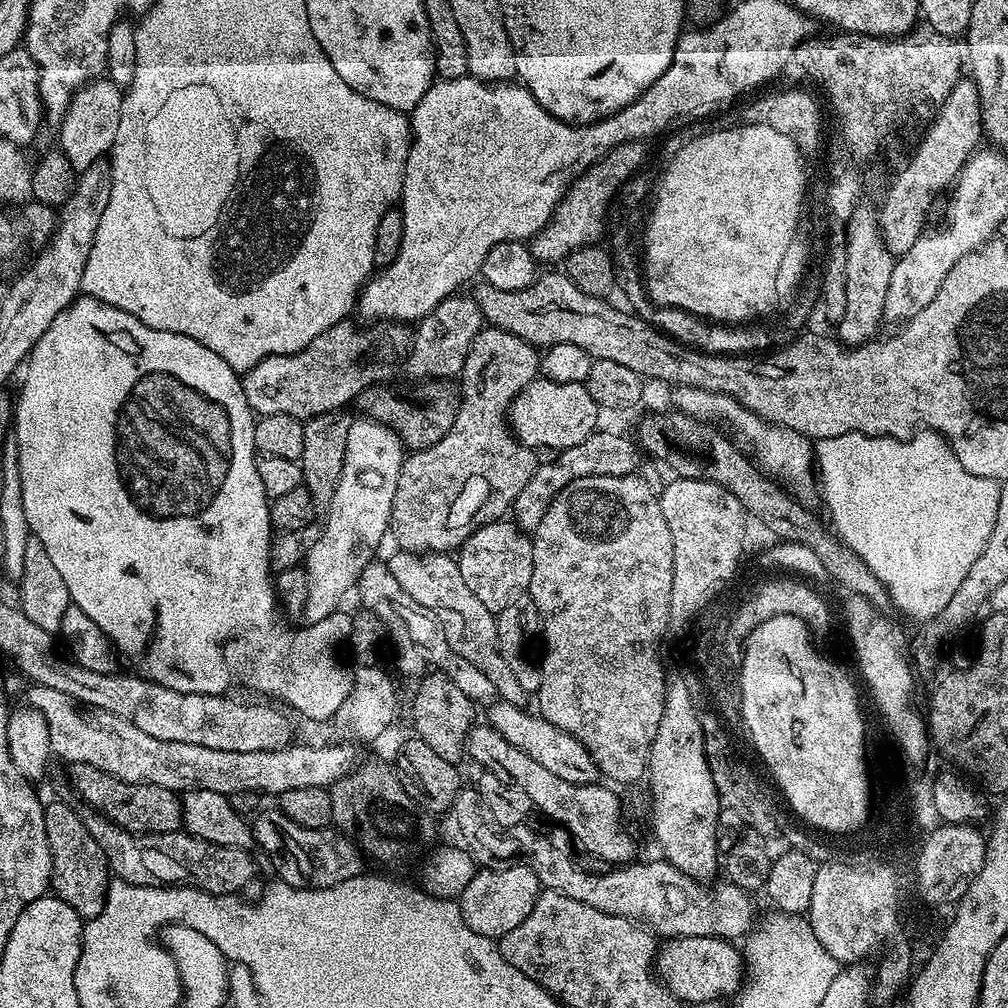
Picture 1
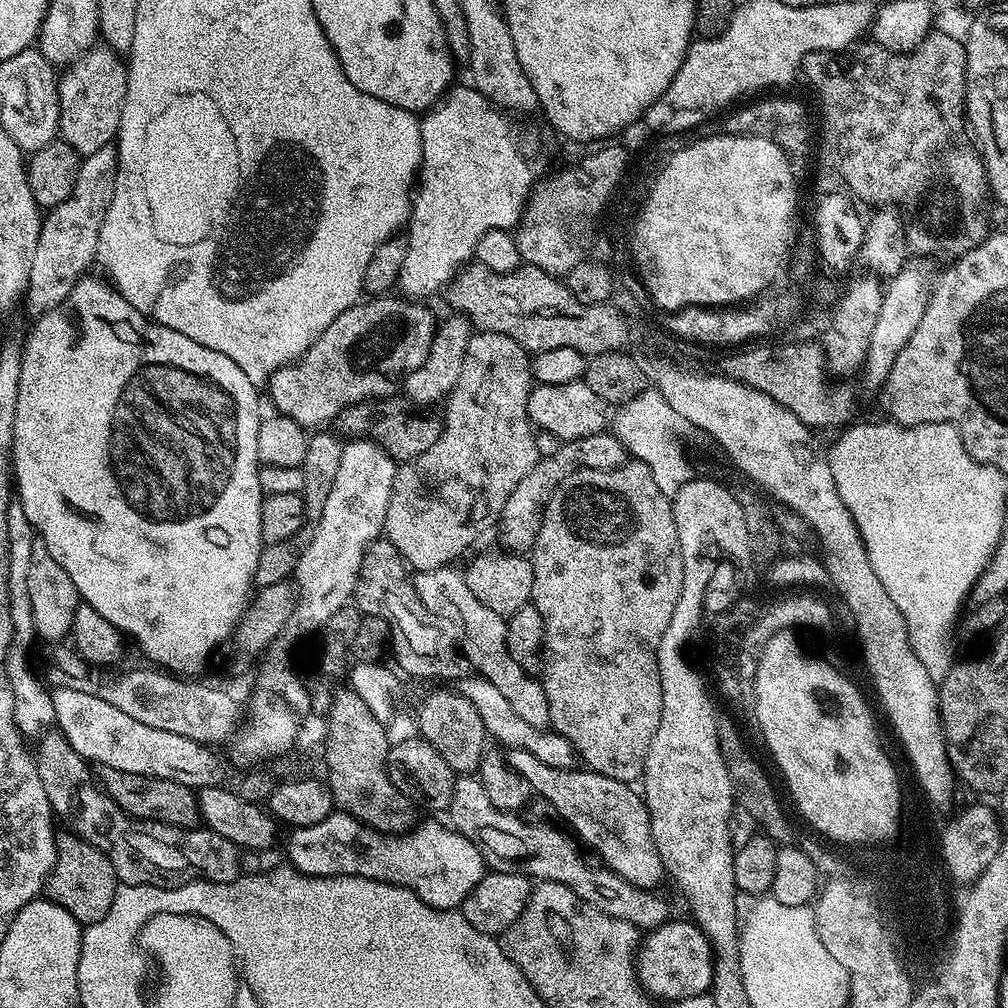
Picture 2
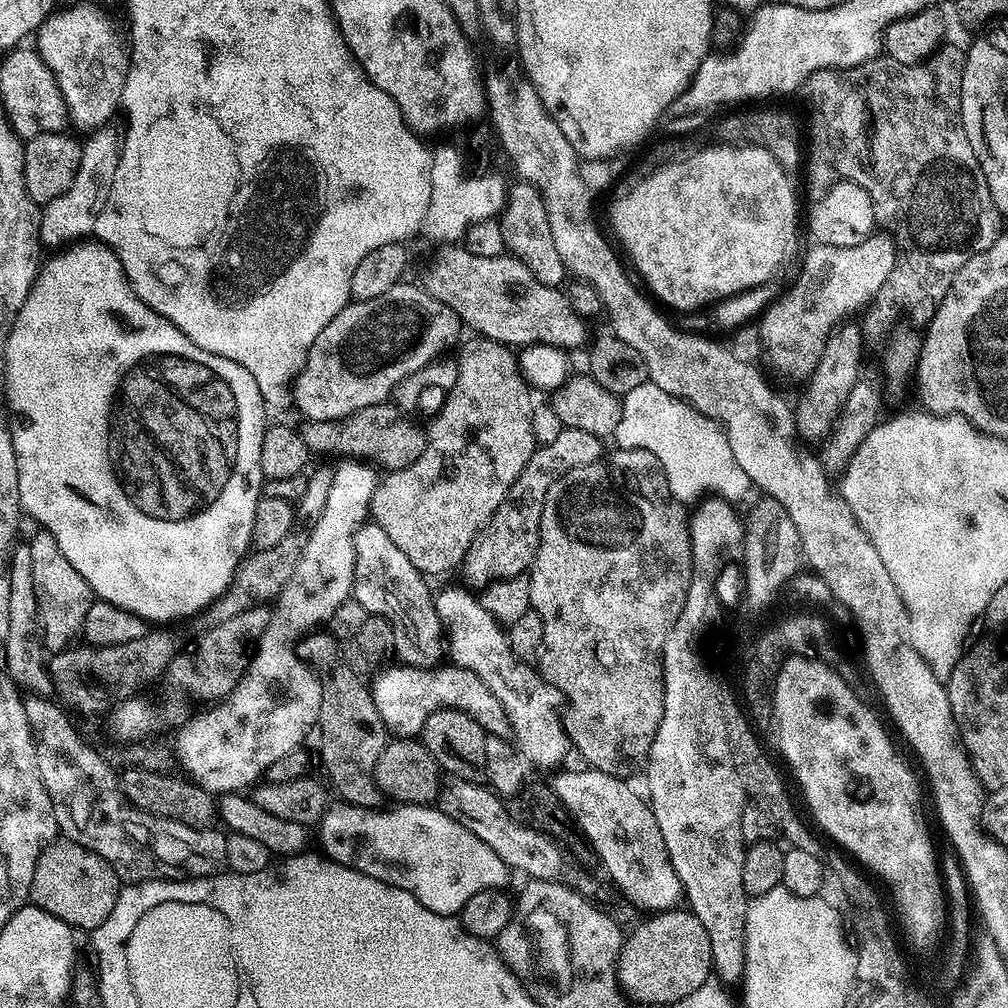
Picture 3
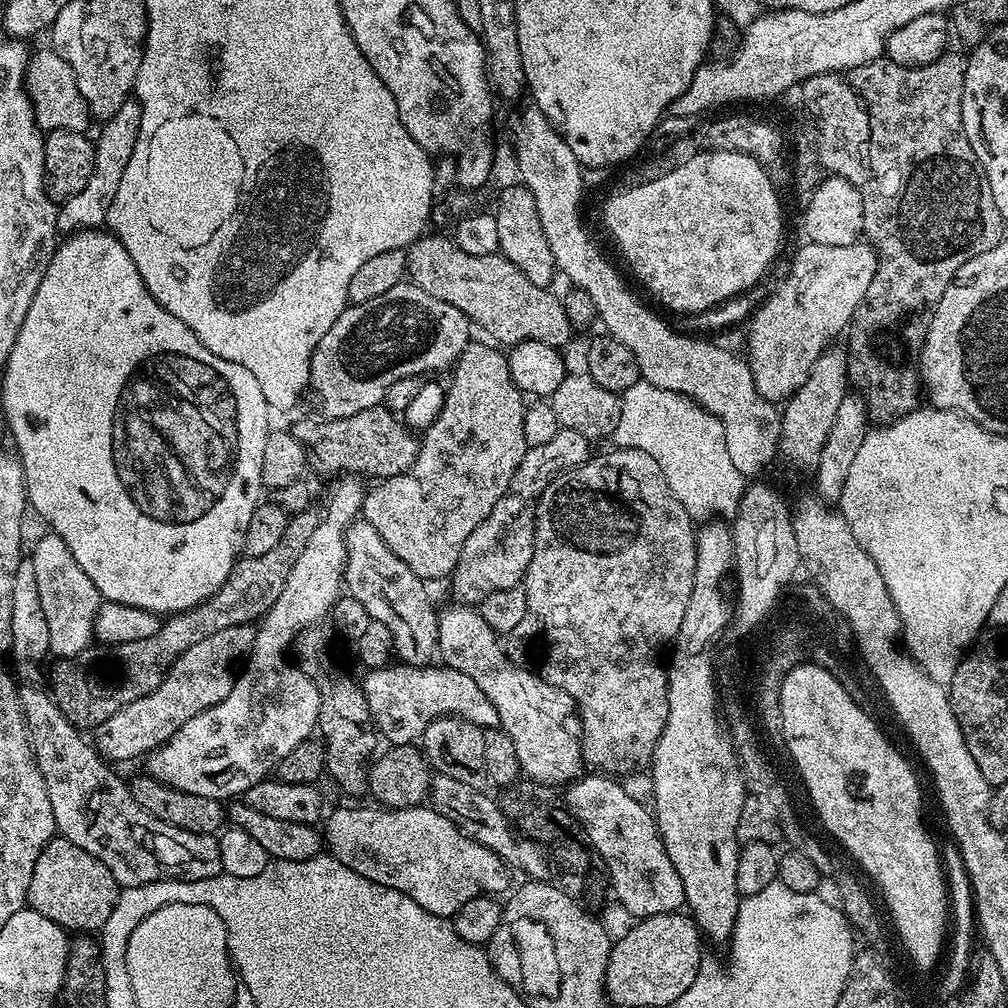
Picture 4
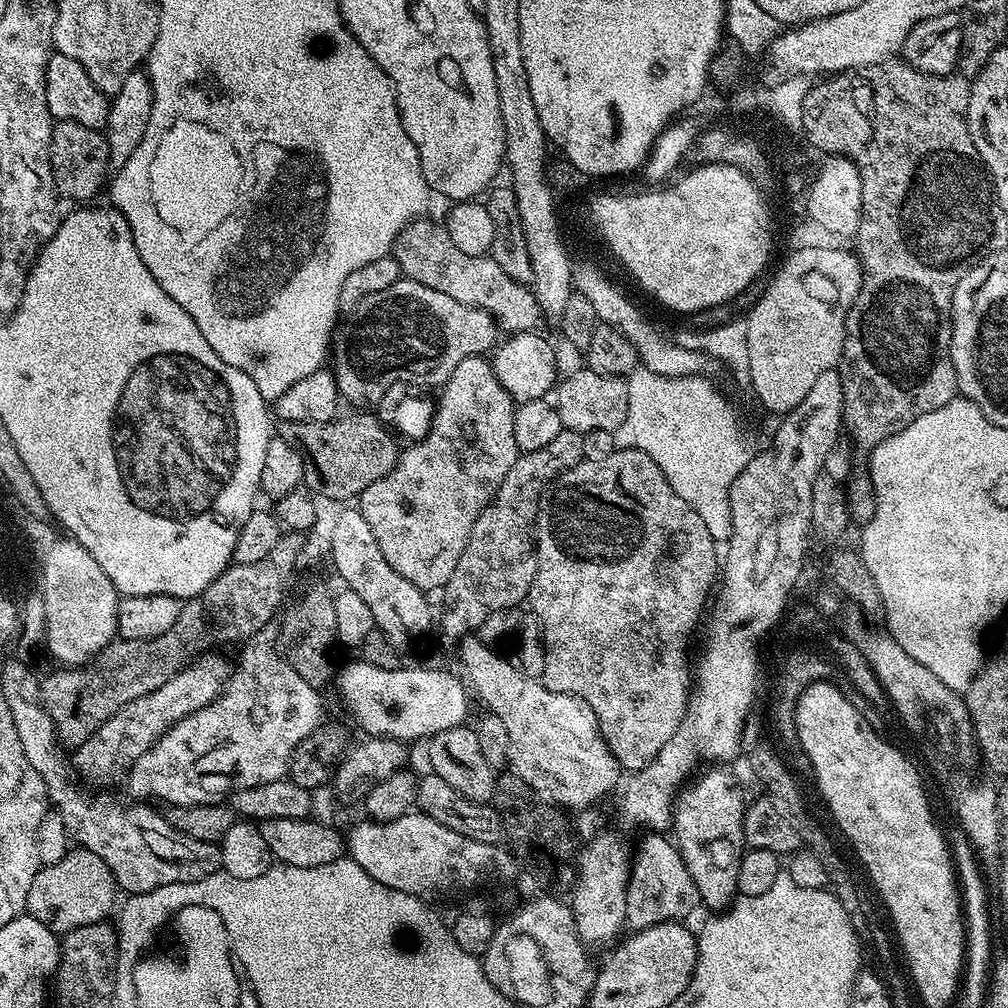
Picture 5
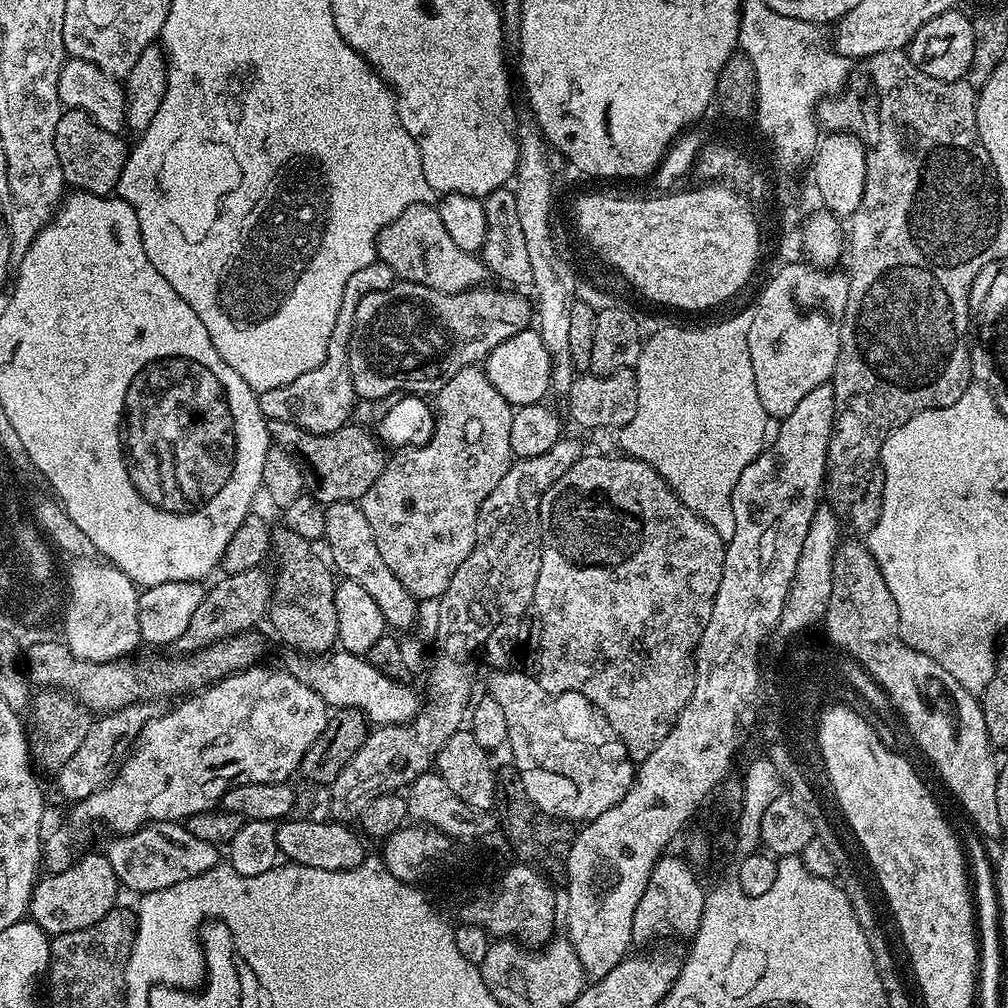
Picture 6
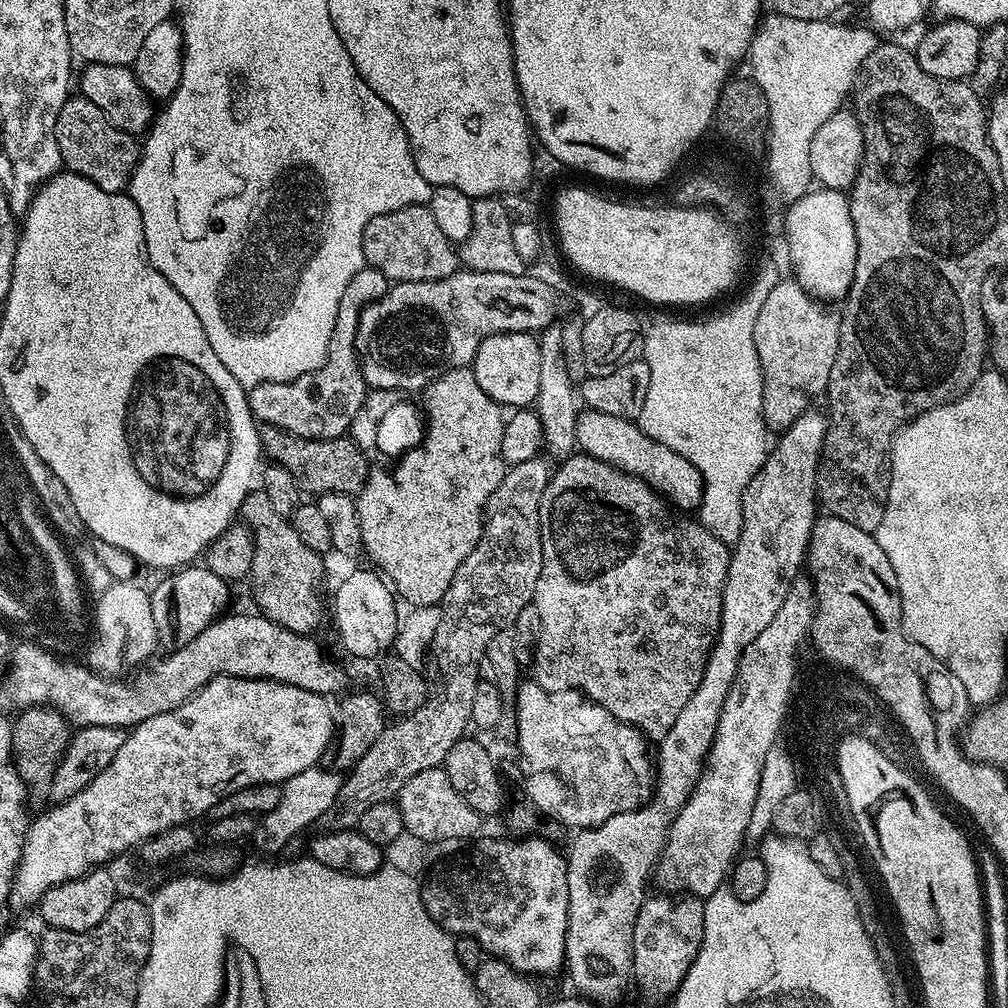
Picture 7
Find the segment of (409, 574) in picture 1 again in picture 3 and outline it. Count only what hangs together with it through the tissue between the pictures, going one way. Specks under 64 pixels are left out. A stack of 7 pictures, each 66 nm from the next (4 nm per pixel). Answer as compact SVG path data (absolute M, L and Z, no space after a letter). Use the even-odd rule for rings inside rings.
M467 587L464 588L444 588L434 596L436 612L444 624L446 644L448 640L448 648L452 651L451 663L458 668L474 670L474 674L490 686L494 698L498 698L502 710L506 710L515 747L525 761L540 768L555 769L560 766L555 764L562 763L564 755L570 752L570 741L564 732L560 692L544 681L533 665L523 664L512 653L500 621L480 605L473 593L471 596L467 592Z

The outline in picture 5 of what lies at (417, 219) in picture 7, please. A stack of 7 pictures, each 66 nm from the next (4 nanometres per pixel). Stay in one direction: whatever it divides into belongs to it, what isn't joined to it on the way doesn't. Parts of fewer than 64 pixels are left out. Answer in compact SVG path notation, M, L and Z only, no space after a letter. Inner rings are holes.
M421 218L407 224L400 231L400 237L394 245L396 261L401 273L407 279L422 282L422 286L430 286L430 290L438 290L442 294L447 294L449 298L454 298L454 302L462 302L466 306L474 306L490 312L497 325L503 331L505 328L505 333L530 332L541 327L539 324L540 320L542 321L542 313L536 301L536 293L529 285L512 280L510 274L506 274L506 270L502 270L502 266L498 266L498 262L492 260L491 255L462 254L462 250L458 250L458 246L454 246L454 242L450 242L450 234L444 229L443 223L436 221L435 224L434 221L428 219Z

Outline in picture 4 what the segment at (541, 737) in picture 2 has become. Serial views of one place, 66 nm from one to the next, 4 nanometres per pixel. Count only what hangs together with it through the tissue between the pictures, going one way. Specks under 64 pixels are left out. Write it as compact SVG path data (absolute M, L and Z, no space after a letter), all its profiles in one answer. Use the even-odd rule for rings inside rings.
M403 662L393 663L387 668L374 668L367 673L368 677L362 680L364 697L368 699L372 721L376 724L377 733L389 741L389 745L412 744L423 737L426 726L434 722L440 716L462 716L464 719L474 722L478 727L485 730L500 728L498 710L494 708L494 702L482 694L478 682L474 678L462 674L462 670L454 670L447 666L429 666L427 668L415 668Z

